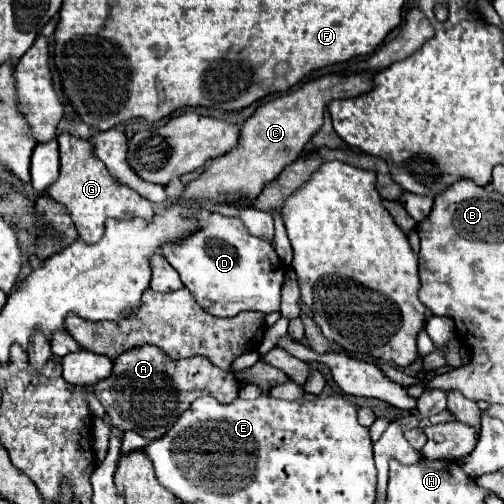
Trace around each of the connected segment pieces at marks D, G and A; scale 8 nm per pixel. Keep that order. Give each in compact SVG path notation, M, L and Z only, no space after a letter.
M196 210L196 216L202 224L190 240L180 240L178 244L164 244L162 256L172 264L172 268L180 274L184 286L192 292L194 300L212 316L226 318L226 316L236 316L244 310L258 310L264 314L280 310L280 288L284 282L284 268L274 252L272 244L252 236L240 218L228 218L218 212L208 212L208 210Z
M68 132L58 134L60 144L60 178L46 190L56 202L64 204L76 224L80 238L88 244L98 242L104 234L104 220L106 218L134 218L140 216L150 220L154 216L152 204L134 192L130 186L116 182L116 178L108 172L104 162L96 158L94 144L84 138L76 138Z
M152 344L136 346L114 358L112 374L94 386L96 398L102 402L110 422L124 430L134 430L140 436L154 440L162 438L176 418L190 408L200 396L212 396L226 404L238 398L240 382L232 370L216 368L206 356L194 356L188 360L172 360L164 350Z

